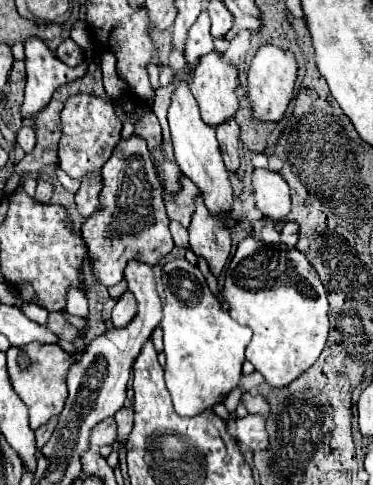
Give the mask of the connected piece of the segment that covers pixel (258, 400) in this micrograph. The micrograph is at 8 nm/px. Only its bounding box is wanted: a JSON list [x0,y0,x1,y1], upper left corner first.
[241,393,269,417]

